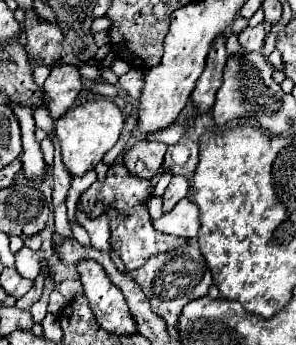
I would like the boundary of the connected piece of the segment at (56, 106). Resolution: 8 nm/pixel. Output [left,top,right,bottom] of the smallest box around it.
[43,65,81,119]

